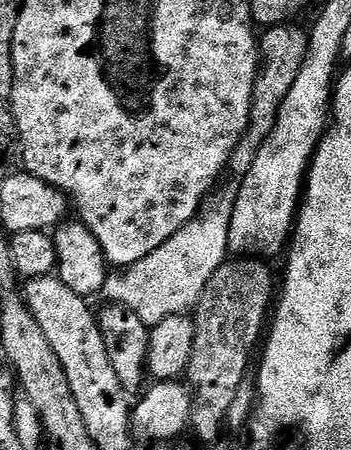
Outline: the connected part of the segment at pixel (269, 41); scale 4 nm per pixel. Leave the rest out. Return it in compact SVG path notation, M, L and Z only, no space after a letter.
M283 22L276 24L263 31L264 36L259 39L260 64L258 77L255 80L253 92L253 104L250 107L249 126L236 146L236 150L230 156L228 170L236 178L248 174L252 161L258 152L258 148L268 138L277 120L278 110L282 106L282 100L290 91L298 73L307 50L309 33L307 29L298 24Z

